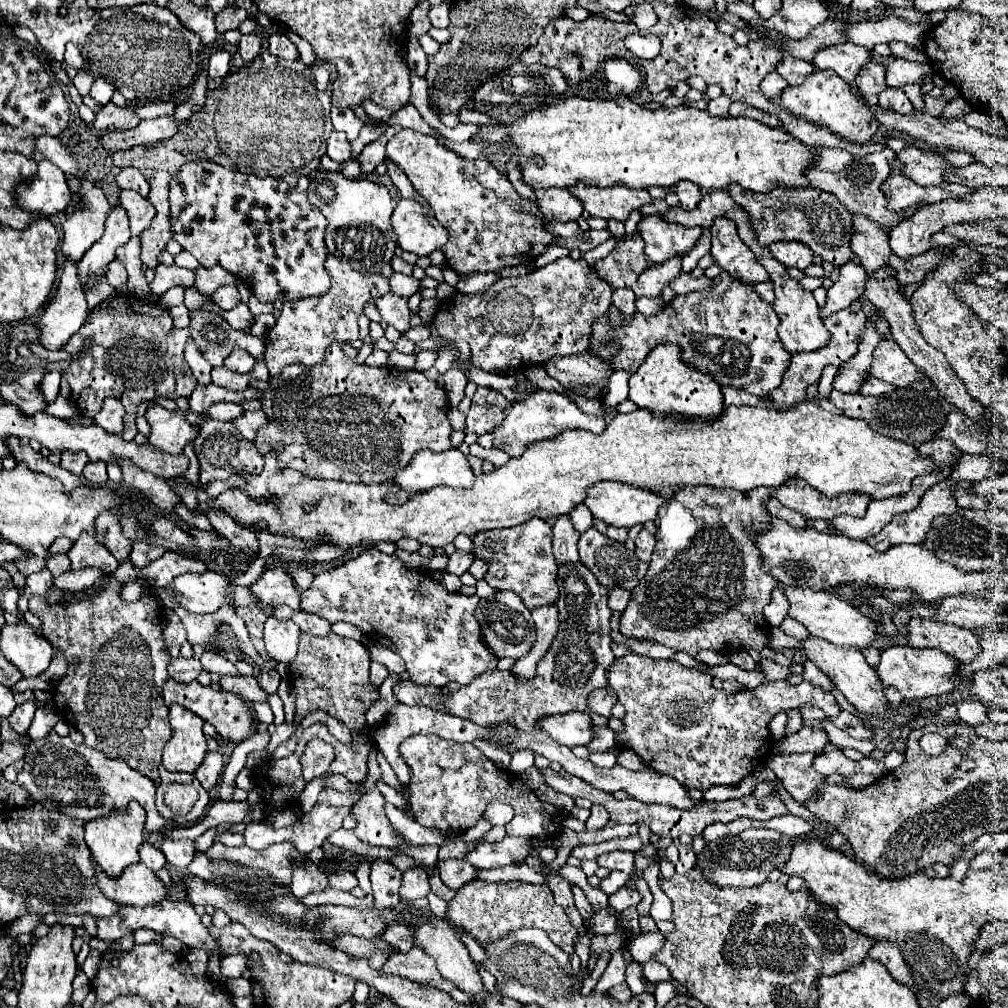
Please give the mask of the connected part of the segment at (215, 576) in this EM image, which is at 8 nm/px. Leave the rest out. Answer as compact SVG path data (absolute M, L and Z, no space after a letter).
M204 572L204 574L184 574L178 576L170 586L152 590L152 594L164 606L182 604L186 610L196 614L218 612L222 606L228 606L226 592L236 588L228 572Z

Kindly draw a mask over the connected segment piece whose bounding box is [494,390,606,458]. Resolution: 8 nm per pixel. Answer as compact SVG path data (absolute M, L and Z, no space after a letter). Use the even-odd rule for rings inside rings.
M536 390L534 396L528 396L522 402L516 402L512 408L506 410L506 418L502 424L494 430L494 448L504 450L506 454L518 458L530 444L542 442L542 440L552 440L554 436L560 436L564 430L570 428L580 428L588 430L592 434L600 434L606 428L606 420L600 416L588 416L584 414L570 398L558 394L558 392L546 392L546 390Z

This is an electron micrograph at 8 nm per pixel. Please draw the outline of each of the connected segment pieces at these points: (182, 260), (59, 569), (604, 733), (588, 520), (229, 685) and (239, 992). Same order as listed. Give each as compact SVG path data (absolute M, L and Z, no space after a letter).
M181 251L174 259L177 266L196 270L199 267L199 262L187 251Z
M56 554L48 560L46 568L52 572L52 576L60 576L60 574L70 570L70 558L66 554Z
M594 726L594 732L598 736L588 744L588 750L590 752L604 752L604 750L610 750L610 748L616 746L614 732L608 726Z
M586 504L576 506L568 516L572 518L572 524L578 532L586 532L592 526L592 520L594 520L592 512L590 512L590 508L586 508Z
M226 674L220 678L220 686L222 686L222 690L238 694L248 702L266 702L266 698L268 698L268 694L258 686L254 676L230 676L230 674Z
M227 978L226 986L228 991L235 997L251 995L252 981L245 978Z

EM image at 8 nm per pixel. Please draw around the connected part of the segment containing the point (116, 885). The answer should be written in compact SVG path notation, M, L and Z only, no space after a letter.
M96 864L94 870L98 876L100 890L118 904L144 908L150 904L158 904L158 900L166 900L166 896L170 896L170 890L162 884L156 872L152 872L144 864L128 866L120 878L106 876Z

